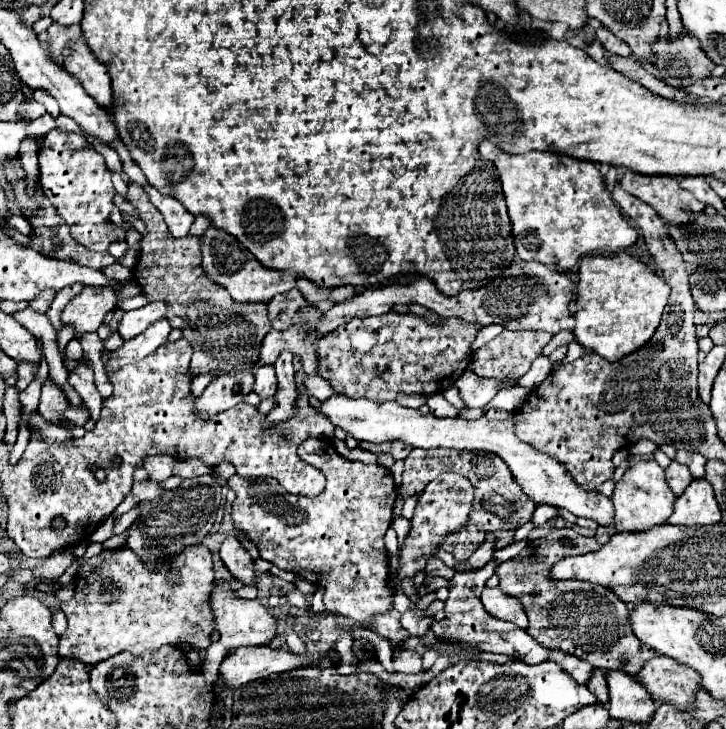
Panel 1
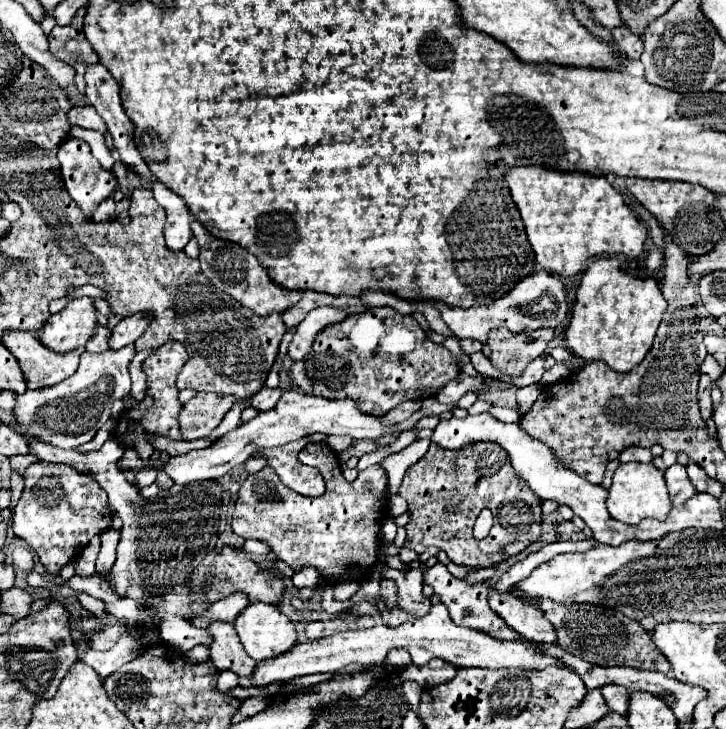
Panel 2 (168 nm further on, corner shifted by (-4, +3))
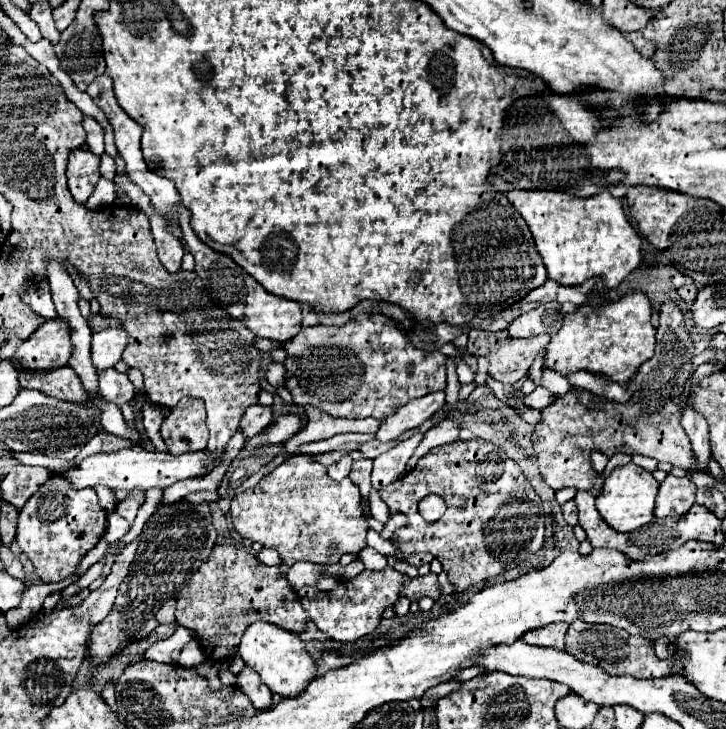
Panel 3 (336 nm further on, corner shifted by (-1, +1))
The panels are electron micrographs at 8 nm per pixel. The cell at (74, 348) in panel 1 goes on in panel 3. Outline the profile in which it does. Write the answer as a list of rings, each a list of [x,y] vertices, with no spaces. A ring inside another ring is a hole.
[[[61,367],[61,369],[53,369],[53,371],[43,371],[43,373],[21,371],[19,383],[25,389],[37,389],[37,391],[57,397],[57,399],[77,401],[77,403],[89,401],[89,395],[85,395],[81,379],[77,377],[77,373],[73,373],[71,367]]]

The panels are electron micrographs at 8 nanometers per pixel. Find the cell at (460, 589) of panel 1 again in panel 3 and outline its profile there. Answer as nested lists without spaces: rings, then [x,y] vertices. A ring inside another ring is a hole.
[[[388,557],[387,561],[387,567],[383,571],[365,569],[363,573],[359,573],[353,579],[339,579],[337,587],[331,589],[331,591],[319,591],[311,599],[301,599],[303,609],[309,613],[311,621],[323,633],[327,633],[329,639],[333,639],[337,643],[351,643],[351,641],[357,641],[361,637],[371,635],[377,629],[383,611],[387,607],[395,607],[395,603],[401,595],[405,595],[411,601],[421,599],[425,595],[429,595],[432,599],[439,599],[441,593],[439,593],[439,587],[437,587],[437,575],[435,573],[429,573],[425,577],[415,577],[409,583],[403,583],[403,575],[397,573],[393,568],[397,559]]]

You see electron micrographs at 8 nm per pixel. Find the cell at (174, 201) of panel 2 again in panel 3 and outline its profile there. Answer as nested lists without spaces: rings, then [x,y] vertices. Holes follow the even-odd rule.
[[[161,217],[148,218],[151,227],[151,233],[155,237],[155,245],[157,245],[157,253],[159,259],[163,263],[163,267],[169,273],[177,273],[181,271],[181,259],[185,255],[185,249],[181,245],[181,241],[177,241],[177,237],[173,237],[167,231],[167,223]]]

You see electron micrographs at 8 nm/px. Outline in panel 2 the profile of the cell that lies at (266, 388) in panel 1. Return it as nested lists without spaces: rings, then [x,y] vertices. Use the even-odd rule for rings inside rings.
[[[262,387],[262,389],[252,397],[252,407],[256,407],[258,411],[268,411],[268,409],[272,409],[272,407],[278,403],[280,395],[282,395],[280,387],[276,387],[276,389]]]

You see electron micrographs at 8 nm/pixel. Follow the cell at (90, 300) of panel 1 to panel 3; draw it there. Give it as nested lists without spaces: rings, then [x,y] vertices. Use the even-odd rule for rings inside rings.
[[[63,319],[45,321],[27,341],[19,345],[11,357],[13,367],[19,371],[51,371],[65,367],[71,357],[71,333]]]

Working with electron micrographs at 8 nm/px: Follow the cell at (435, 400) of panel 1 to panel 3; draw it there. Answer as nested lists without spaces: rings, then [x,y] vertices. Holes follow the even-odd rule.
[[[421,433],[413,435],[411,439],[405,439],[401,443],[397,443],[393,449],[389,449],[387,453],[379,455],[373,461],[373,487],[387,487],[389,483],[401,479],[405,475],[405,465],[407,459],[413,455],[415,447],[419,445],[419,441],[423,439]]]

